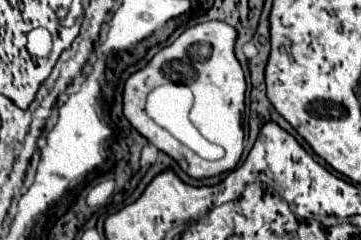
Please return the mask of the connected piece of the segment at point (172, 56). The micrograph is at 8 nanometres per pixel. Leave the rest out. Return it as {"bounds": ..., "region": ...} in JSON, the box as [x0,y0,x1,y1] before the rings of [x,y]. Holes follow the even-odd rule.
{"bounds":[123,20,247,178],"region":[[[213,20],[213,22],[195,24],[195,26],[187,28],[185,32],[181,32],[179,38],[171,46],[157,52],[143,70],[131,74],[125,82],[125,90],[123,90],[125,118],[131,122],[131,126],[141,136],[145,136],[159,150],[163,150],[165,154],[175,158],[179,162],[179,166],[183,168],[183,172],[187,172],[191,178],[209,178],[209,176],[217,176],[221,172],[229,172],[237,166],[237,160],[243,154],[241,114],[245,108],[243,100],[245,100],[247,84],[245,84],[241,64],[237,62],[237,58],[233,54],[235,38],[237,38],[235,28],[225,22]],[[165,82],[181,82],[181,84],[187,84],[189,88],[193,88],[195,102],[189,112],[189,118],[191,118],[193,126],[209,142],[225,148],[225,156],[221,160],[211,162],[211,160],[201,160],[201,156],[193,156],[193,152],[189,152],[189,148],[185,148],[185,144],[177,144],[177,140],[173,140],[173,136],[169,136],[169,132],[161,132],[161,128],[157,128],[157,124],[153,124],[153,120],[149,120],[149,116],[145,116],[145,112],[141,112],[141,104],[145,104],[145,96],[153,88],[157,88]]]}

